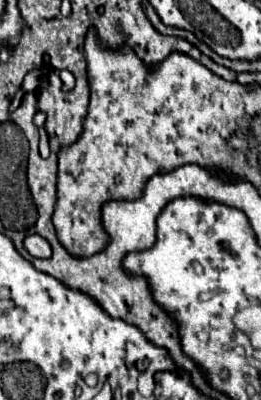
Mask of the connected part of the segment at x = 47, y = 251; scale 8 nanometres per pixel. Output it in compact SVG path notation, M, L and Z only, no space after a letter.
M27 235L25 237L25 249L33 255L33 257L51 257L51 247L49 243L41 237L41 235Z

